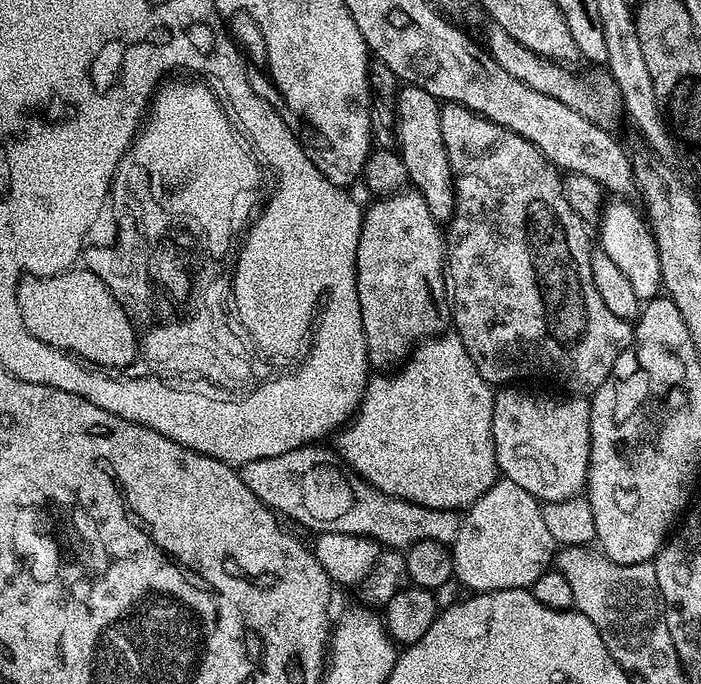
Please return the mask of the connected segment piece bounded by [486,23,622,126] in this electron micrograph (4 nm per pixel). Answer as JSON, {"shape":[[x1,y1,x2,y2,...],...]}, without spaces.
{"shape":[[489,23,487,27,488,55,494,58,494,62,498,62,498,66,502,66,502,70,506,70,506,74,511,74,514,78,518,78,518,82,530,86,530,90,538,90,538,94,550,94,550,98,566,102,570,110,578,110,578,114,590,118,601,126,612,126,616,115,621,115,620,91,614,78,606,70,588,70,592,72,584,72,579,76,563,63,548,60,545,56,534,54,532,50,526,50,526,46,522,46,522,42,514,42,514,38,510,38,510,34,502,30,502,26]]}

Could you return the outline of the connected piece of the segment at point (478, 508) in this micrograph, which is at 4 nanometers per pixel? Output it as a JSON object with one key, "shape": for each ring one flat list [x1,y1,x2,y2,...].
{"shape":[[500,478,495,484,482,494,474,503,468,505,459,521,456,540,450,545,452,550,452,574,455,583,469,588,469,593,497,592,498,590,518,590,519,588,531,589,534,582,543,572,553,567,558,551,554,537,546,527,546,520,542,511,541,501,530,495,518,482]]}

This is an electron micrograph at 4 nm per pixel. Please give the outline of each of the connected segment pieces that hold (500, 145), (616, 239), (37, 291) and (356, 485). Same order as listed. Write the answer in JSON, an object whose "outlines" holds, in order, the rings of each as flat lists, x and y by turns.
{"outlines":[[[441,103,440,117,442,118,442,142,446,142,446,154,450,158,452,167,452,181,456,187,456,209,446,225,446,275,444,285,448,295,450,309,450,324,455,335,460,337,462,346,466,346,466,354,474,358,474,366,478,366,478,374,486,378,486,382,493,386,508,386,513,382,524,382,528,372,537,372,540,376,549,376,561,384,563,391,575,394,581,398,591,397,592,393,606,382,606,378,614,370,614,362,618,362,618,354,632,347,634,328,631,323,618,314,610,314,606,310,598,289,594,286,594,278,590,274,588,265,590,253,594,244,588,241,589,225,584,223,574,210,570,210,570,202,564,197,564,181,555,164,551,164,537,148,526,138,490,122,485,116,470,111,461,104]],[[612,198,605,203,602,215,598,221,600,228,599,251,604,252,622,269,630,286,634,286,634,294,642,302,655,300,661,295,662,285,660,282,660,259,658,258,658,246,652,236,652,230,648,226,645,213,639,207,628,204,627,199]],[[73,266,56,276,25,276,16,287,16,301,22,314,22,326,26,326,26,330,30,330,34,338,38,338,38,342,46,342,46,346,65,354,84,351,101,358,101,363,127,363,132,357,132,331,120,308,117,308,118,301,106,282,102,282,100,276,95,276,83,266]],[[315,443,278,454,274,458,260,458,258,462,239,465,242,482,250,486,257,498,270,502,273,512,289,516,296,524,309,528,312,534,321,532,399,533,402,520,407,519,410,505,397,496,387,496,368,484,338,459,331,447,318,448]]]}

